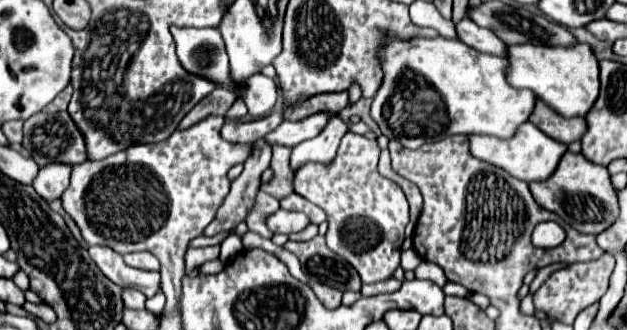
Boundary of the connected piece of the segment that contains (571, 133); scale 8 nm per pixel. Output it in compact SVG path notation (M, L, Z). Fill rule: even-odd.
M537 101L535 111L529 117L529 121L535 123L551 139L565 143L565 145L579 141L585 135L585 129L587 129L585 119L581 119L581 117L573 117L573 119L561 117L557 111L549 109L543 101Z

